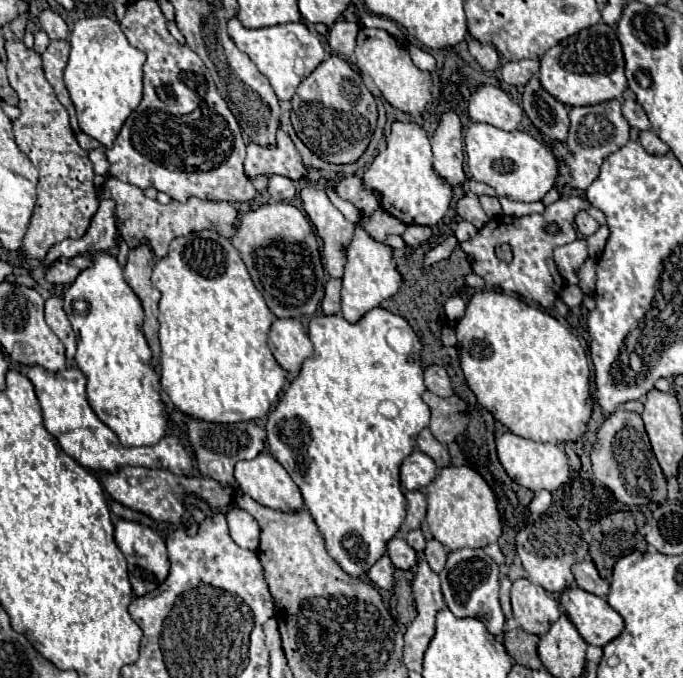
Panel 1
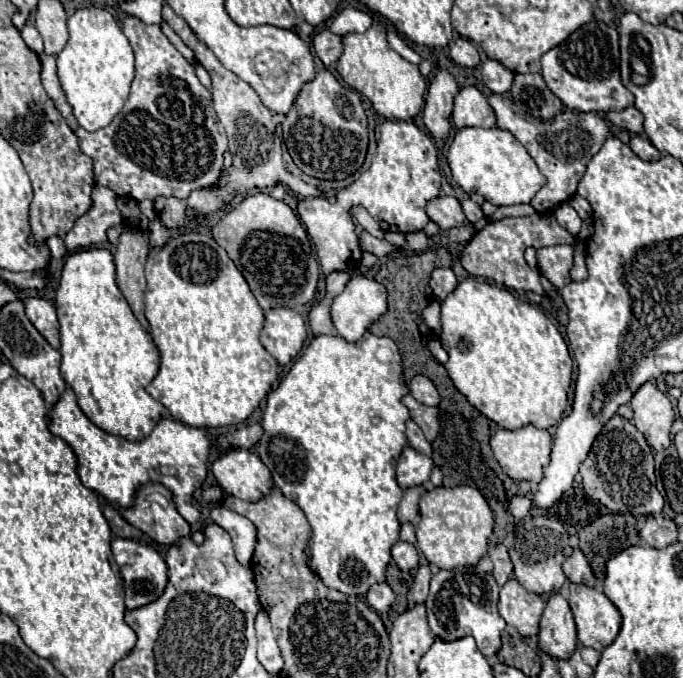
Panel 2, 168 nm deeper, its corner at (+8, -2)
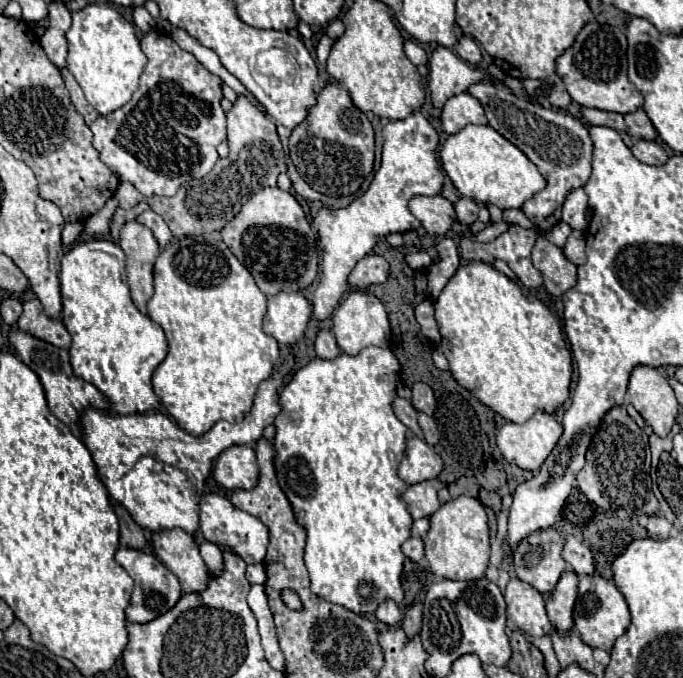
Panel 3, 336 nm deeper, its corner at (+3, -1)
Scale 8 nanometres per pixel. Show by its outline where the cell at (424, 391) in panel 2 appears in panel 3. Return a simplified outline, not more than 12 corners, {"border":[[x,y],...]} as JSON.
{"border":[[414,383],[412,407],[434,413],[436,399],[426,383]]}

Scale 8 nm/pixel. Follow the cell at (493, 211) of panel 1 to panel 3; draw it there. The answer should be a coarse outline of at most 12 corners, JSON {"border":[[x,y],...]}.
{"border":[[468,197],[454,205],[458,223],[472,225],[478,219],[478,205]]}

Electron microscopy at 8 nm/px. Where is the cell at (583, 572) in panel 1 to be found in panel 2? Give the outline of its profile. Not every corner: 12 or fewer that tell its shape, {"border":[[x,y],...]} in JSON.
{"border":[[579,548],[563,562],[563,572],[575,584],[597,586],[587,558]]}

